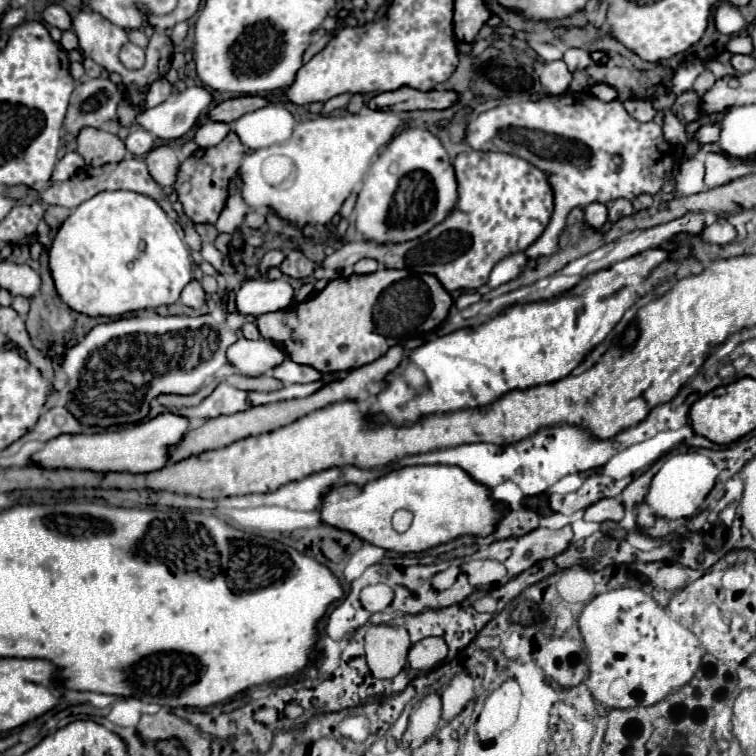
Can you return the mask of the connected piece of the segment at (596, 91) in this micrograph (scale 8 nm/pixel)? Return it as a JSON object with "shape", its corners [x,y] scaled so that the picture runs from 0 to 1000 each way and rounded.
{"shape":[[[787,111],[787,114],[782,116],[782,124],[790,127],[792,132],[800,132],[800,135],[816,130],[816,119],[813,119],[811,114],[806,114],[806,111]]]}

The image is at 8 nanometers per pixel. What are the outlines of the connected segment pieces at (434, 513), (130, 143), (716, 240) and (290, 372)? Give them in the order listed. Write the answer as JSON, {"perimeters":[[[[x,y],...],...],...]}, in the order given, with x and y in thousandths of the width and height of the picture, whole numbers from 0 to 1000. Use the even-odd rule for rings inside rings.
{"perimeters":[[[[586,614],[517,622],[509,630],[485,638],[480,646],[472,640],[446,640],[430,651],[430,661],[425,661],[419,677],[430,693],[446,701],[464,704],[485,720],[530,733],[560,730],[615,706],[644,709],[665,683],[665,675],[649,659],[647,646],[623,635],[610,619]],[[522,675],[541,675],[546,680],[546,690],[533,706],[525,706],[517,696]]],[[[173,169],[165,183],[165,196],[179,206],[192,206],[194,201],[200,201],[202,190],[205,180],[189,169]]],[[[948,288],[940,299],[930,304],[930,317],[940,323],[962,323],[962,320],[970,320],[972,315],[975,315],[975,307],[959,288]]],[[[377,474],[372,481],[366,481],[366,487],[361,487],[361,497],[374,508],[390,508],[390,505],[417,505],[425,500],[425,492]]]]}

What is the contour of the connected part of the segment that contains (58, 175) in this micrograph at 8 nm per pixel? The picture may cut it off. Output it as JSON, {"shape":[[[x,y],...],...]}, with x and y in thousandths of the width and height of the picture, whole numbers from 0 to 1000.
{"shape":[[[89,201],[75,217],[67,230],[67,241],[83,241],[97,235],[107,222],[112,220],[112,212],[102,201]]]}

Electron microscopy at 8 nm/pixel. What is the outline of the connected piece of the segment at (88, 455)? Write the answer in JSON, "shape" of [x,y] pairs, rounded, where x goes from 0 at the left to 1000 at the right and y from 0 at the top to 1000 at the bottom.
{"shape":[[[213,545],[200,556],[165,561],[155,569],[139,569],[128,574],[81,574],[65,582],[60,593],[41,606],[41,611],[54,614],[57,619],[107,619],[126,624],[149,622],[149,624],[176,624],[176,627],[202,624],[221,614],[224,598],[234,593],[247,566],[250,566],[250,553],[229,545]]]}

